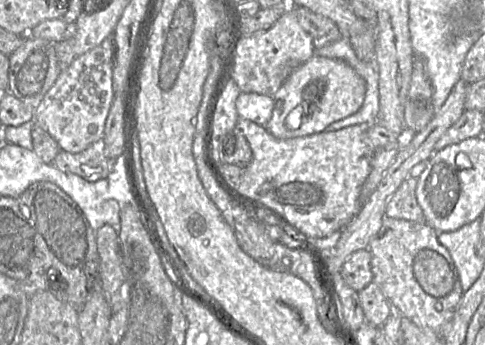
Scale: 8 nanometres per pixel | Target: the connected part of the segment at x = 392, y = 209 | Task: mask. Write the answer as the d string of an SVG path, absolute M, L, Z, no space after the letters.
M407 177L389 198L385 215L390 218L413 222L425 222L425 217L416 199L417 178Z

